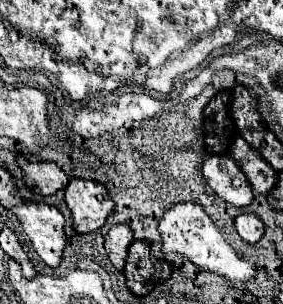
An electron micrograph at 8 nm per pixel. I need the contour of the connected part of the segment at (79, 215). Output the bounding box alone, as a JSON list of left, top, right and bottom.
[65,179,115,233]

